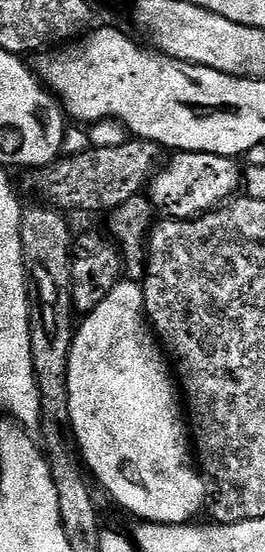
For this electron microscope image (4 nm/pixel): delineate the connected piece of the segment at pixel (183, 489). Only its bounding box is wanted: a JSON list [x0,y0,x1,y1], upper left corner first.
[67,279,205,525]

